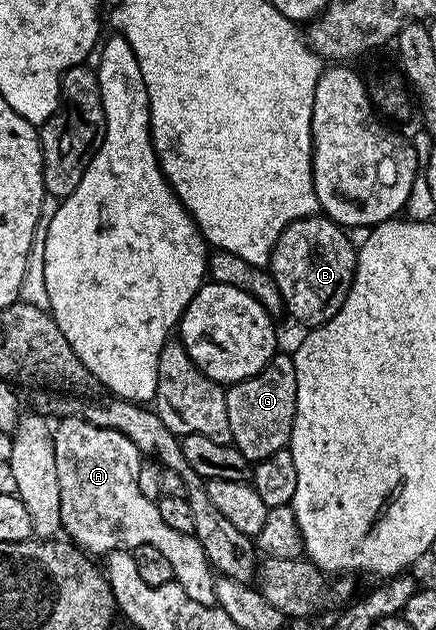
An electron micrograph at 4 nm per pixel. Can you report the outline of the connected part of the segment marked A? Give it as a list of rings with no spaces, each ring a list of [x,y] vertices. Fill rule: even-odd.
[[[67,417],[60,418],[54,424],[55,456],[57,457],[57,485],[59,486],[59,501],[61,503],[61,527],[67,535],[79,547],[84,547],[92,556],[106,556],[108,551],[134,552],[141,545],[153,545],[164,555],[169,565],[173,565],[175,574],[174,582],[189,593],[193,601],[197,601],[206,607],[216,606],[214,595],[214,583],[216,572],[211,562],[205,557],[205,549],[195,539],[194,534],[186,535],[177,533],[177,529],[167,524],[159,516],[159,504],[145,497],[139,488],[139,465],[141,452],[125,433],[114,431],[109,427],[95,425],[85,421],[82,417],[74,420],[75,427],[71,427],[72,420]]]

